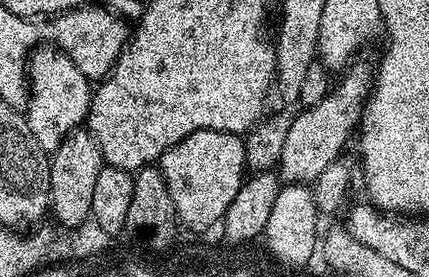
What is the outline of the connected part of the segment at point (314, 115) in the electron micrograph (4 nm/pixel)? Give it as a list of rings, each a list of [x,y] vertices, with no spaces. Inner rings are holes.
[[[362,58],[357,59],[348,65],[340,77],[342,77],[341,80],[337,79],[333,83],[326,94],[326,98],[322,98],[322,102],[318,102],[318,106],[301,107],[300,112],[297,111],[293,115],[278,165],[278,175],[284,184],[311,185],[312,181],[318,178],[318,174],[322,174],[322,170],[326,170],[326,166],[330,166],[336,160],[341,159],[342,153],[340,151],[347,146],[348,139],[351,136],[353,139],[354,133],[359,129],[360,119],[364,117],[364,103],[368,100],[368,93],[372,91],[374,83],[373,65],[371,63],[368,65]]]

